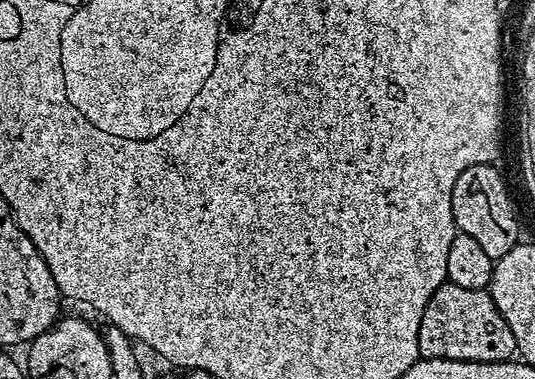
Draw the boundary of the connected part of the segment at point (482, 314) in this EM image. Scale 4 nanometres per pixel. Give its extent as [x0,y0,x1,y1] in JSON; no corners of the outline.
[418,282,518,363]

